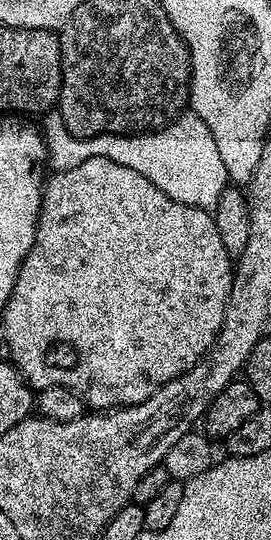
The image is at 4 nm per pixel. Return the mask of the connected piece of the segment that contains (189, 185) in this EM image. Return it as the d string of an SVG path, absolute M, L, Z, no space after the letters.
M192 111L182 112L180 117L161 129L136 135L101 133L97 137L77 137L65 126L60 112L50 112L45 119L45 151L48 164L54 170L79 167L79 163L92 157L106 157L115 163L123 163L123 167L131 167L131 171L139 171L143 179L155 183L155 187L171 199L210 211L215 209L219 195L230 184L219 147L215 147L215 138L207 123Z

